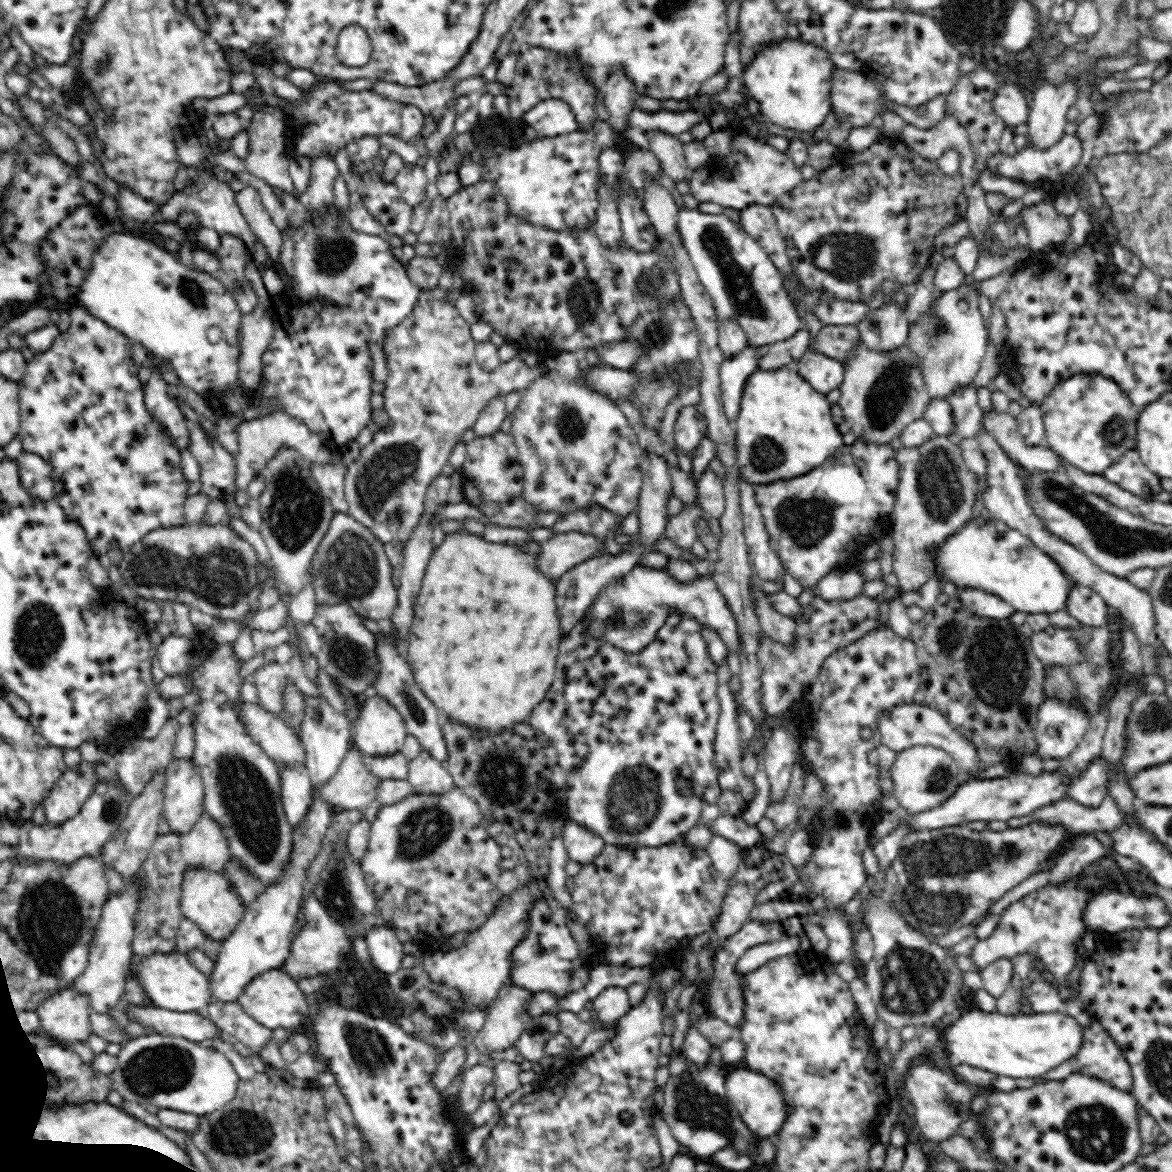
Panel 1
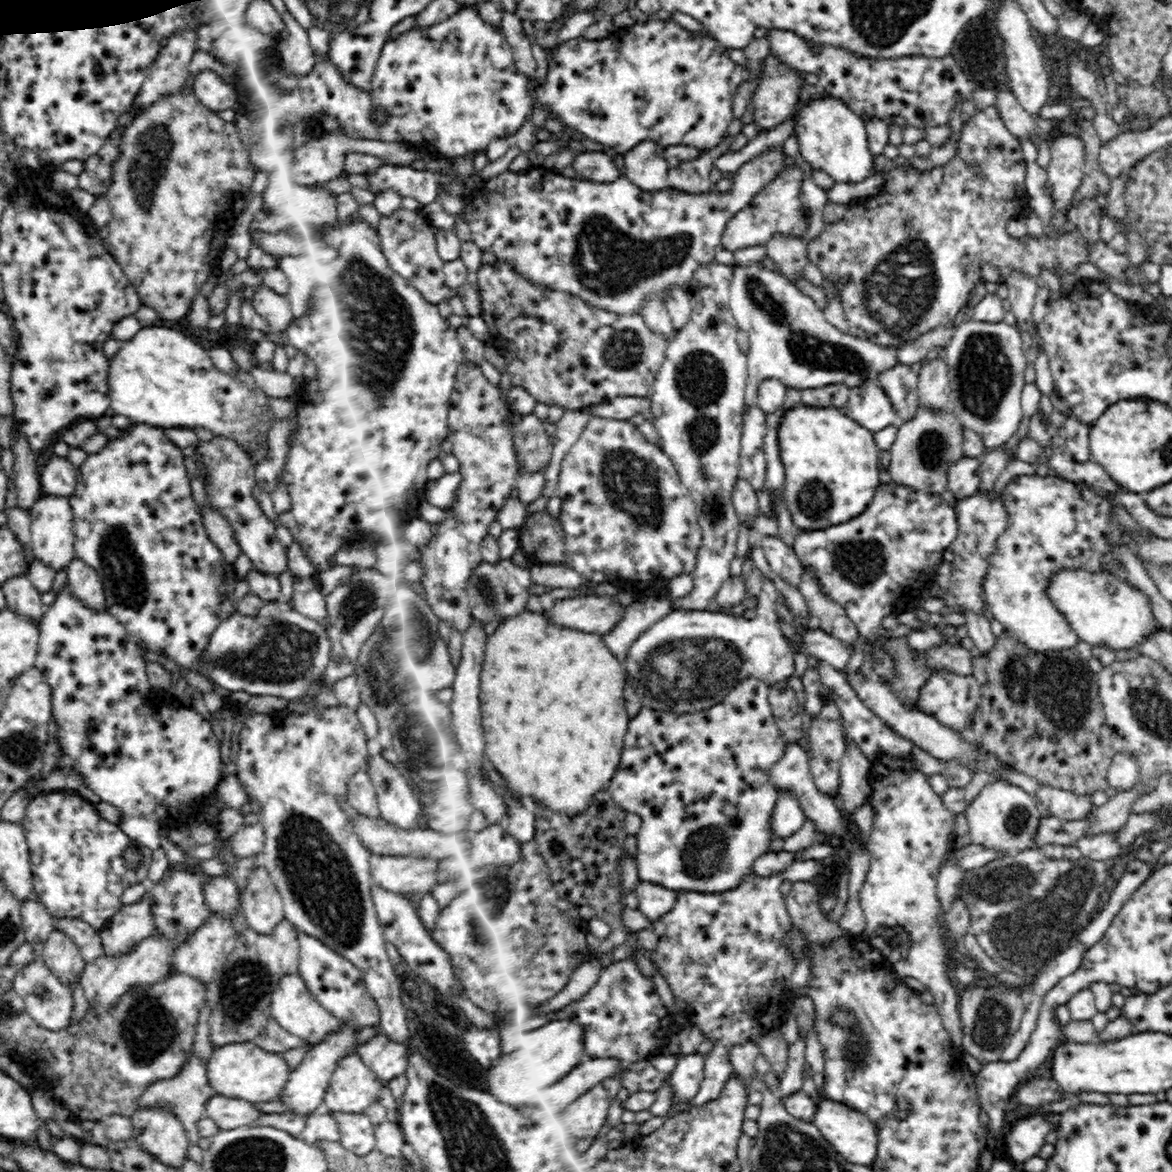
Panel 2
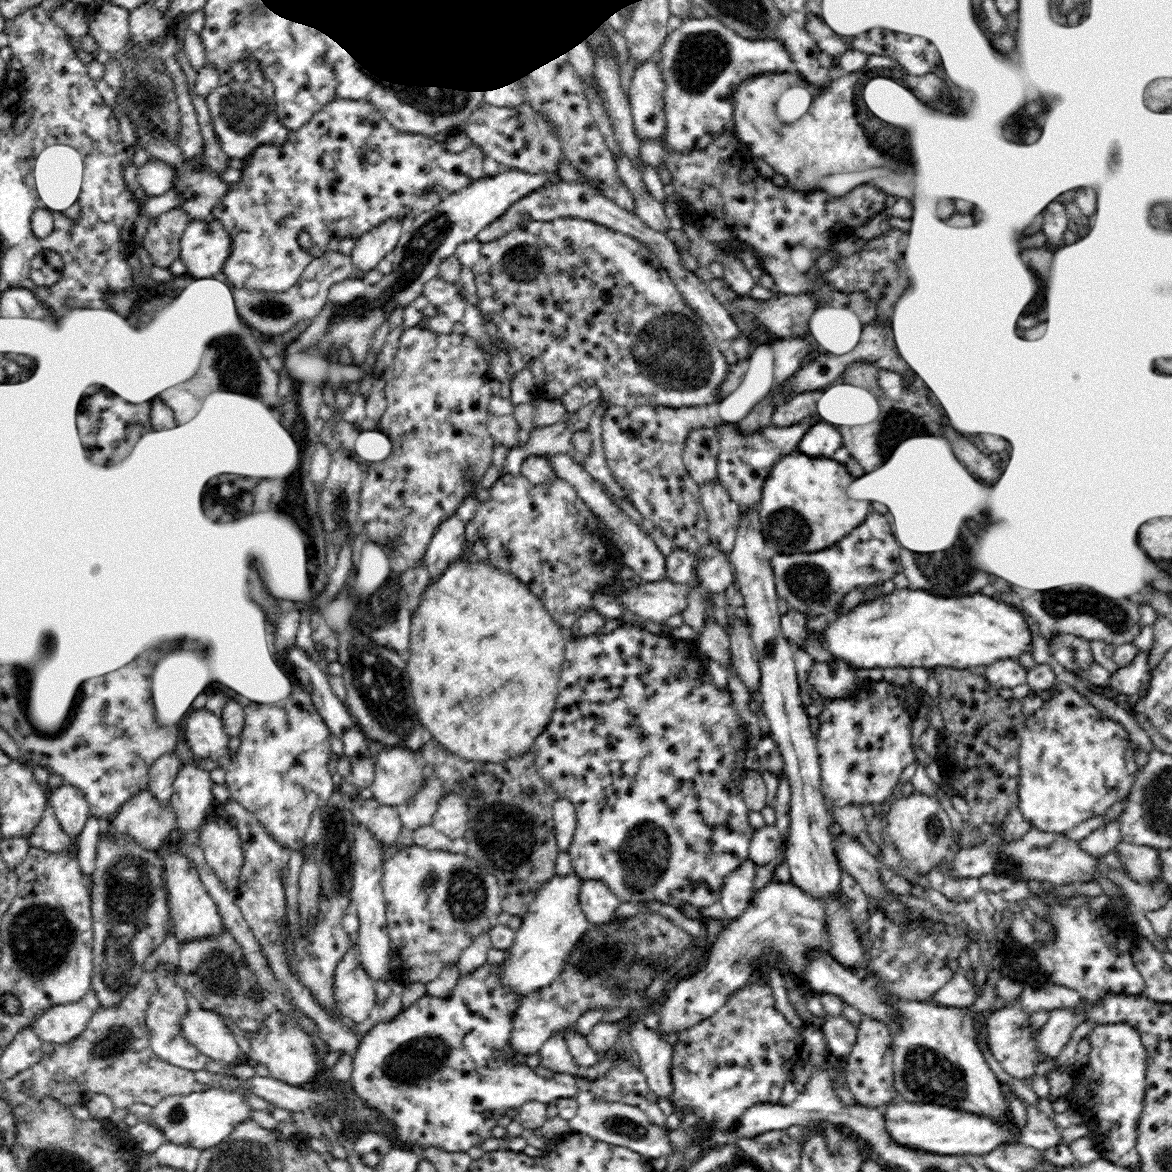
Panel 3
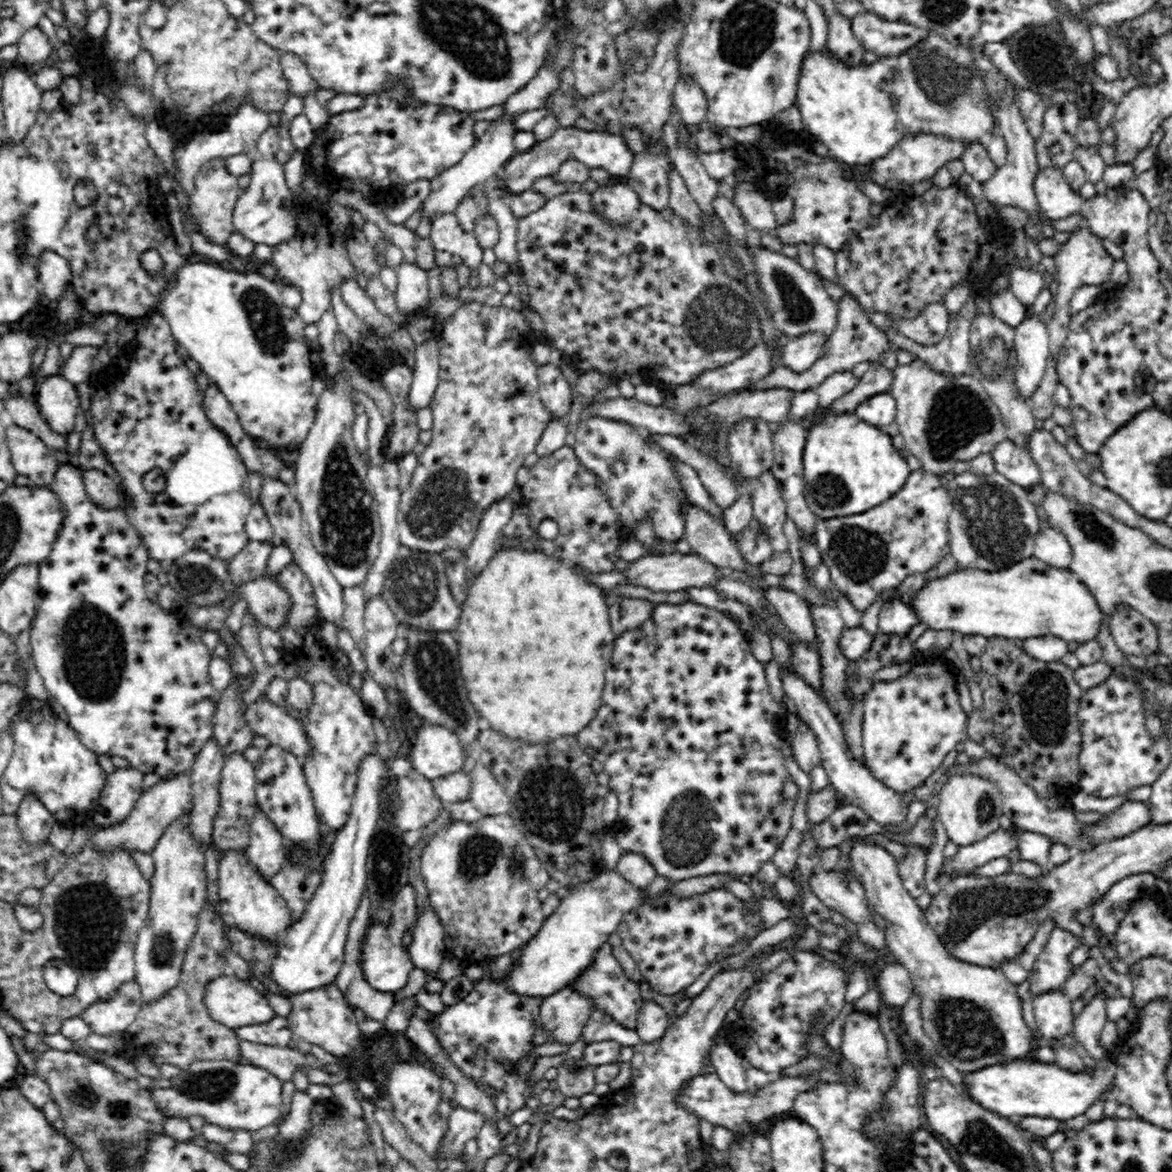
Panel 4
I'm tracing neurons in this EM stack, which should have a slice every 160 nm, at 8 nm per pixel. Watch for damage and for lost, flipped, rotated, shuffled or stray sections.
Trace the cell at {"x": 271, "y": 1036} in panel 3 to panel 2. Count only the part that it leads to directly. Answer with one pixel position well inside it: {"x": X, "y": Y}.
{"x": 353, "y": 1088}

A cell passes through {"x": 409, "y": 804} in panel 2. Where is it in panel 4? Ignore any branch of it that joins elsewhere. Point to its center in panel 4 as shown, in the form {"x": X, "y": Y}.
{"x": 313, "y": 954}

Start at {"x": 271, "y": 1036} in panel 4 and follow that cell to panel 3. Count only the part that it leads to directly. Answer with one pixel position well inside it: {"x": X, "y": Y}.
{"x": 163, "y": 1019}

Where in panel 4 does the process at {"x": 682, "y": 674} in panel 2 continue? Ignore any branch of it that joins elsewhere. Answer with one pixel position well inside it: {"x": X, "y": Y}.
{"x": 851, "y": 778}

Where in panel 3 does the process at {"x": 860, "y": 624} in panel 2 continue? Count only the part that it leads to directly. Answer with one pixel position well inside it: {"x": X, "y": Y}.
{"x": 814, "y": 583}

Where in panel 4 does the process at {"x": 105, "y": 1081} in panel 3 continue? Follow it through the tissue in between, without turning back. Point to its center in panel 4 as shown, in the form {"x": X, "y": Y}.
{"x": 177, "y": 1028}

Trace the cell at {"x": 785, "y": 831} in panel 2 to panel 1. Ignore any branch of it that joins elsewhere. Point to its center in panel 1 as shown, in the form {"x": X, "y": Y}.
{"x": 727, "y": 743}

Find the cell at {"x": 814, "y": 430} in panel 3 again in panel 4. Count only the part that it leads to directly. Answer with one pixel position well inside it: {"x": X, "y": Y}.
{"x": 879, "y": 411}

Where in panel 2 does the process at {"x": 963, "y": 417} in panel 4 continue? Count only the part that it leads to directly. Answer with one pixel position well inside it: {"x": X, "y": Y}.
{"x": 928, "y": 446}

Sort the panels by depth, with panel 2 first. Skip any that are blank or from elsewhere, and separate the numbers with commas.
2, 1, 4, 3

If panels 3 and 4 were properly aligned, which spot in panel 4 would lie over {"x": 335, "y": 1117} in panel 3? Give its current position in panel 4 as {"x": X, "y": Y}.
{"x": 386, "y": 1083}

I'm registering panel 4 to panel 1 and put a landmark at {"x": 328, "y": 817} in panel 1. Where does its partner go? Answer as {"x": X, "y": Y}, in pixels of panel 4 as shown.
{"x": 375, "y": 844}

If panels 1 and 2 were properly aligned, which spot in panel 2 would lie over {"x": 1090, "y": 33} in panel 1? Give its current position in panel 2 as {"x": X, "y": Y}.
{"x": 1112, "y": 50}

